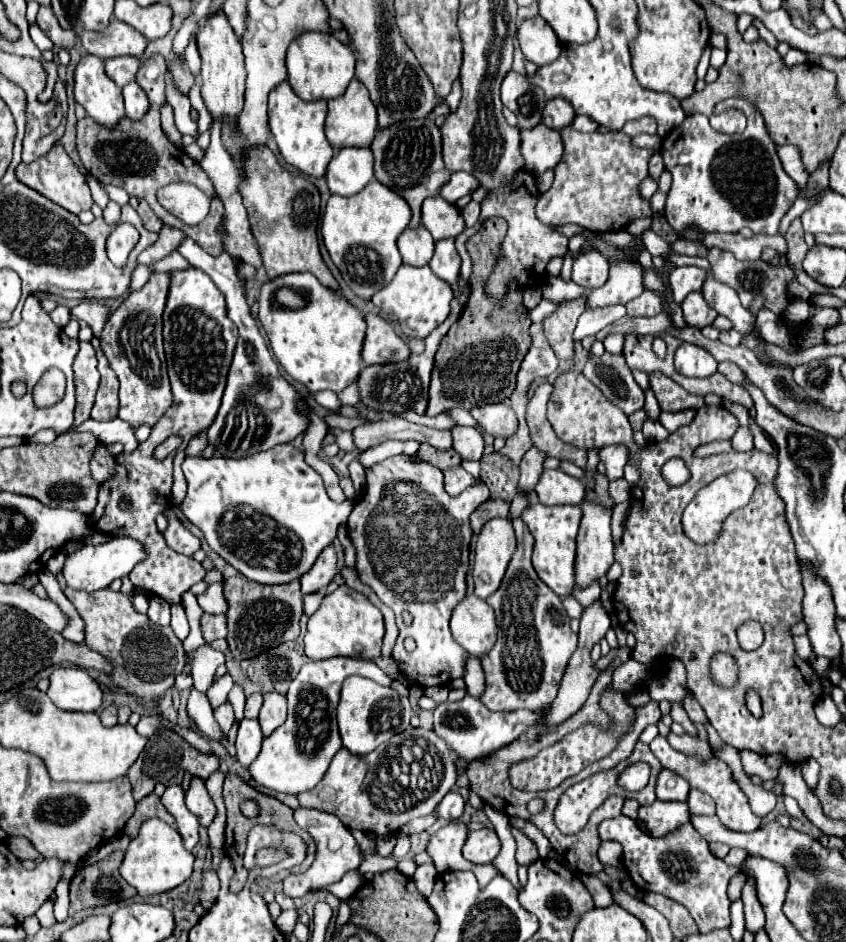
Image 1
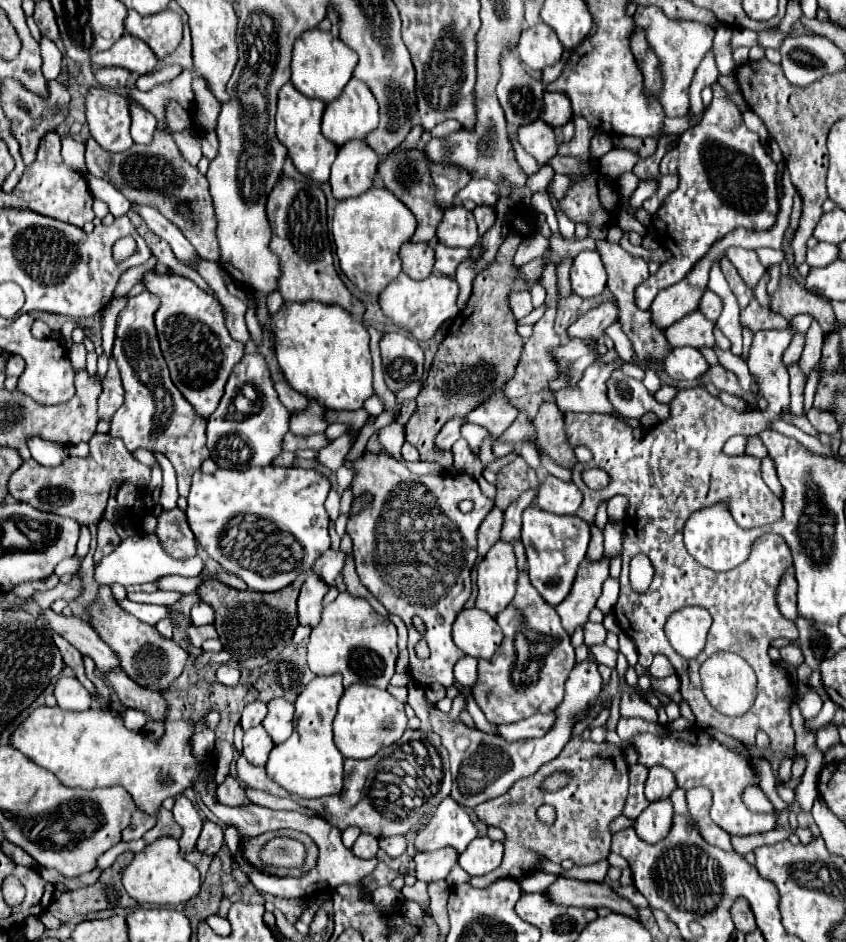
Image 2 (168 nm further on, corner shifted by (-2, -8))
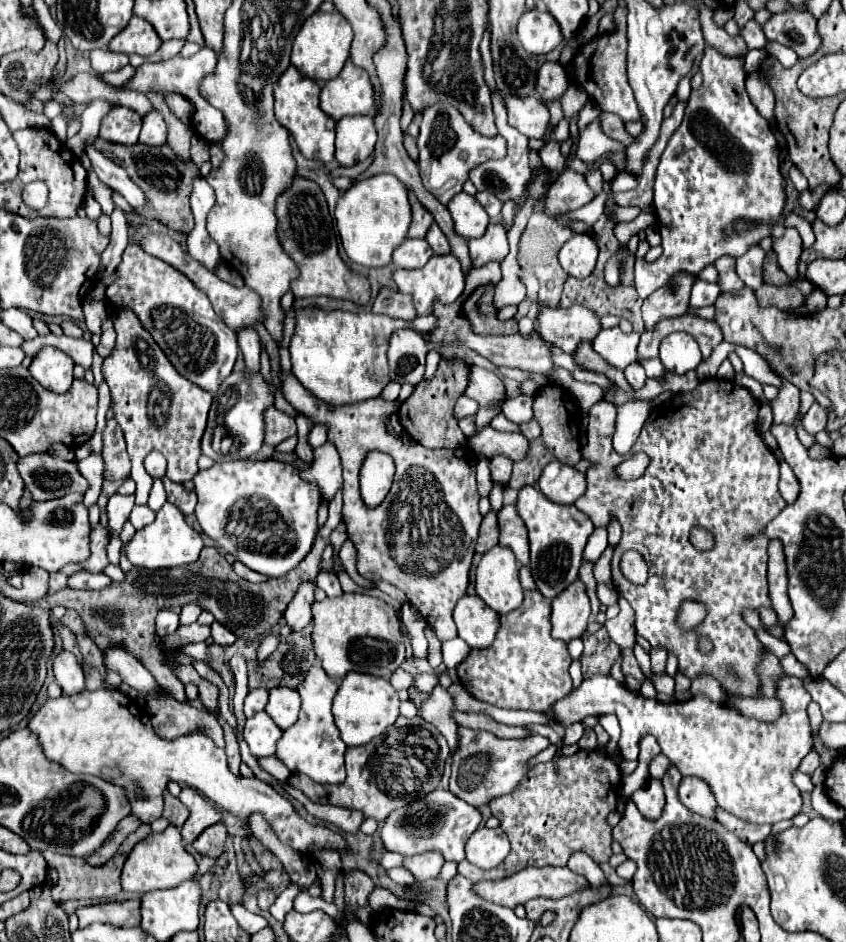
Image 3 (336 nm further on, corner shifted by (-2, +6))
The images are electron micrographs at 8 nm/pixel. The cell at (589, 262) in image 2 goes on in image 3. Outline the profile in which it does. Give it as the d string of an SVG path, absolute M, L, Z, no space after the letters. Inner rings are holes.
M573 234L559 252L559 262L569 276L587 278L597 262L597 242L589 234Z

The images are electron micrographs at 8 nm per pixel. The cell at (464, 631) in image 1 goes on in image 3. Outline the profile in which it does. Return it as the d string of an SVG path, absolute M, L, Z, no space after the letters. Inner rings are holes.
M463 596L453 612L459 636L471 648L489 648L499 630L499 614L479 596Z

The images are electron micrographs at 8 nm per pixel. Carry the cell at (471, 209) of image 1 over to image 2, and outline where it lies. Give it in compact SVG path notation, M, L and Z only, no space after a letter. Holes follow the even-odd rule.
M477 206L477 208L473 210L473 216L475 216L475 220L477 220L479 236L483 236L483 234L491 228L491 224L495 222L495 212L493 212L493 208L487 208L487 206Z

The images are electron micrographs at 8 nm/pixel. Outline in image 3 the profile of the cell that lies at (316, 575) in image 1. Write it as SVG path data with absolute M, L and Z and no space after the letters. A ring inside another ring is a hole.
M305 582L305 584L301 584L295 598L289 602L283 618L285 618L287 626L291 626L293 630L303 630L311 622L311 604L315 600L313 590L315 590L313 582Z

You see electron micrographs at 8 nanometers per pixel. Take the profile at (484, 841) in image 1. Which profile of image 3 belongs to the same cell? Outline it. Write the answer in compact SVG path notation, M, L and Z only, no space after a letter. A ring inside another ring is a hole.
M477 828L469 838L465 852L467 860L479 868L495 868L499 866L511 850L509 838L501 828Z

